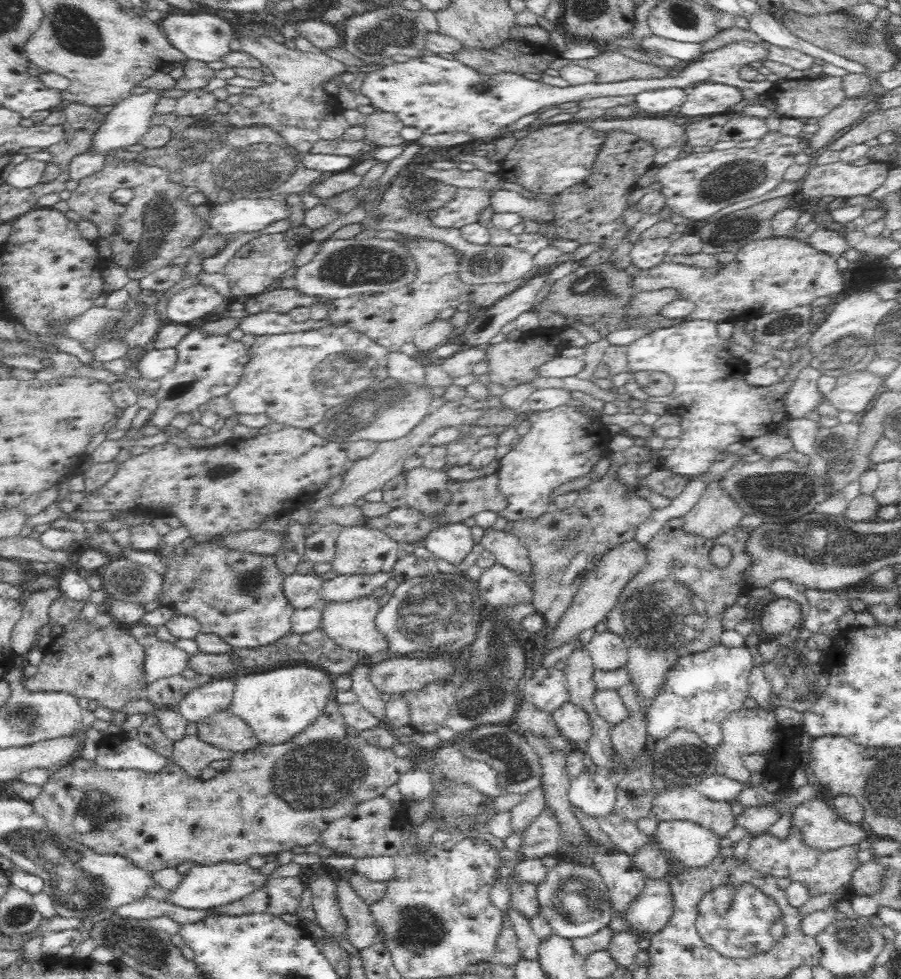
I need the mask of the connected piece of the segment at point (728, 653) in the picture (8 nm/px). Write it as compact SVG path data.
M720 644L717 647L706 649L702 652L689 653L681 656L665 674L665 687L658 691L650 703L648 711L647 735L652 741L664 739L678 729L696 734L711 748L718 748L722 744L722 723L730 714L745 709L744 701L749 697L748 679L754 664L749 648L728 648Z

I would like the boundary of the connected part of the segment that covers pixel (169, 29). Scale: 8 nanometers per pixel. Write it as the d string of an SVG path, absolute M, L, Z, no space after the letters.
M172 12L160 20L160 27L168 37L169 43L174 45L187 60L210 63L221 60L230 54L230 42L235 38L234 28L226 20L220 20L212 14L196 14L194 12Z

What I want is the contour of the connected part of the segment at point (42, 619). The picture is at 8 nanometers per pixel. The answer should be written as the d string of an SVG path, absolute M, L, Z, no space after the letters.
M46 588L27 593L23 597L23 611L10 634L12 650L16 655L28 653L33 647L38 630L50 622L50 604L62 596L60 588Z

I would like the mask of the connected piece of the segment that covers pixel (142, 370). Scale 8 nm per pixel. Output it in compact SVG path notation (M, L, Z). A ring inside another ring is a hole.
M149 347L142 353L142 357L134 364L142 379L160 381L160 378L170 373L177 361L177 350L175 348L164 348L162 350Z

